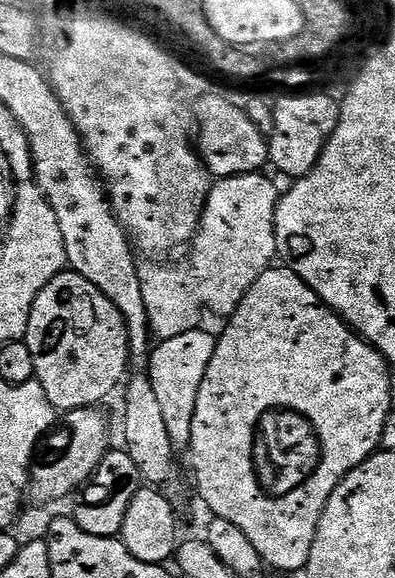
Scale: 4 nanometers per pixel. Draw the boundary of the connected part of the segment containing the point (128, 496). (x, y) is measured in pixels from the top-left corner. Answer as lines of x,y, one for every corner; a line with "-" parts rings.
125,449
108,450
101,465
92,473
87,486
82,488
78,496
79,504
73,512
76,525
85,529
85,533
93,533
93,537
116,538
123,530
125,517
129,513
129,507
133,505
133,499
137,497
139,491
144,490
144,487
143,474
141,469
137,469
131,454

